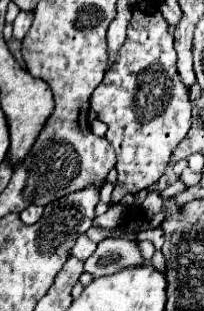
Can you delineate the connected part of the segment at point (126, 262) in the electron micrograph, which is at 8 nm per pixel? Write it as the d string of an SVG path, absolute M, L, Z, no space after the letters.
M104 239L98 243L98 249L86 259L84 271L94 277L112 275L122 267L142 265L138 241L128 239Z

